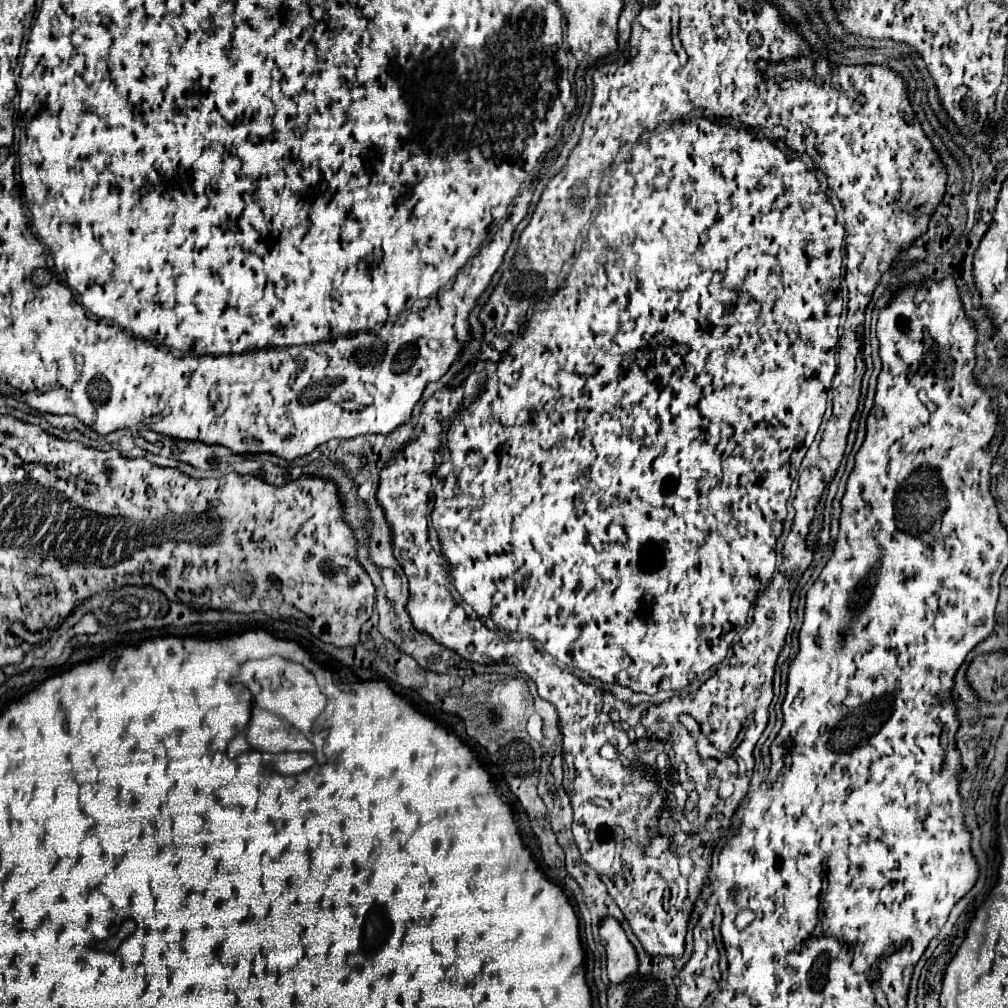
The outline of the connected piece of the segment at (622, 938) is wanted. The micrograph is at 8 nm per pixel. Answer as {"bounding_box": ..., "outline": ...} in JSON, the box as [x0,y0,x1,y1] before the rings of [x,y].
{"bounding_box":[599,917,639,985],"outline":[[[613,917],[603,919],[599,937],[607,949],[607,973],[611,983],[617,985],[617,983],[629,981],[635,973],[639,973],[637,953],[629,943],[627,935],[623,933],[621,925]]]}

